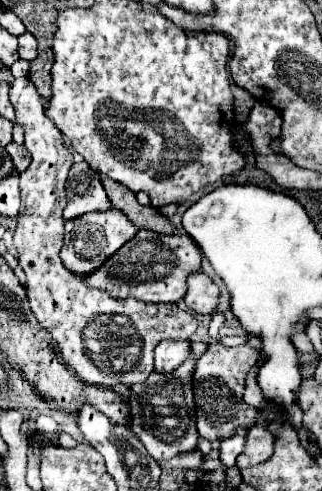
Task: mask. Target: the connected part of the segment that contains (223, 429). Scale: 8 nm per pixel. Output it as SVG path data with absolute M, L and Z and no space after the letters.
M215 342L197 360L197 368L193 374L193 392L197 396L197 430L201 438L209 442L225 440L233 436L237 428L251 428L253 424L265 422L265 414L261 410L243 402L247 372L257 364L259 358L261 352L249 344L225 346L221 342Z

